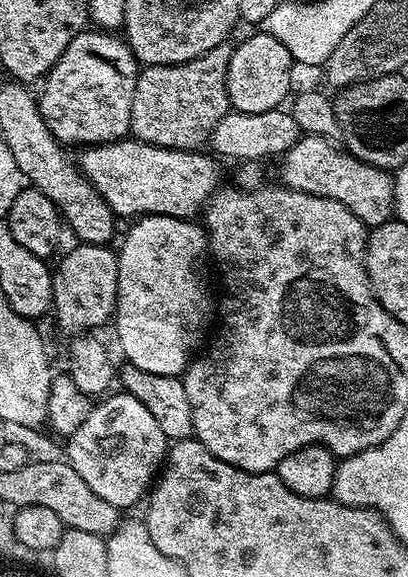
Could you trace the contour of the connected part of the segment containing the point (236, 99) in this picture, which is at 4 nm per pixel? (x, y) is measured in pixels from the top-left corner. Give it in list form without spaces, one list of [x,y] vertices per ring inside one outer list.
[[[255,31],[251,37],[237,42],[228,63],[226,80],[231,110],[236,113],[259,113],[279,108],[291,96],[290,72],[293,69],[296,69],[296,63],[288,47],[284,47],[280,39],[272,39],[272,35]]]

